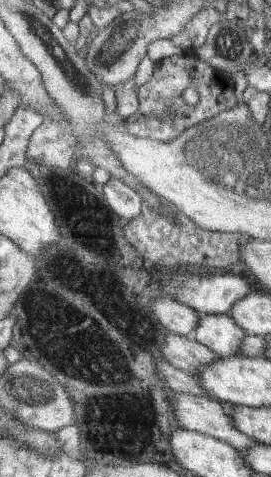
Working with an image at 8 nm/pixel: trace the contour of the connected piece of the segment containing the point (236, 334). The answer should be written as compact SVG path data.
M200 314L200 323L196 327L195 338L207 346L220 358L238 356L238 345L244 337L244 330L227 314Z

